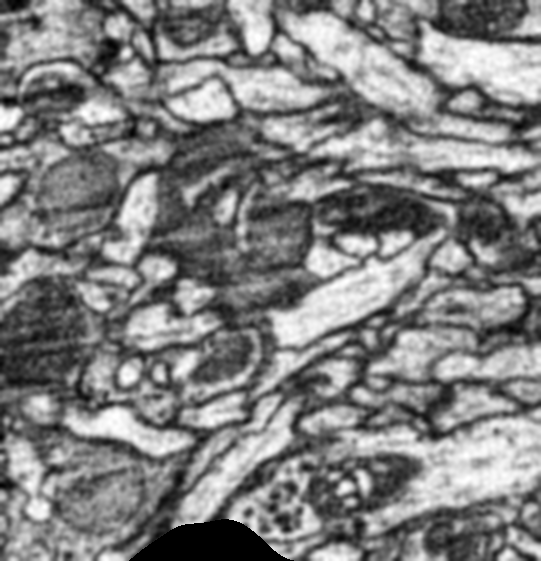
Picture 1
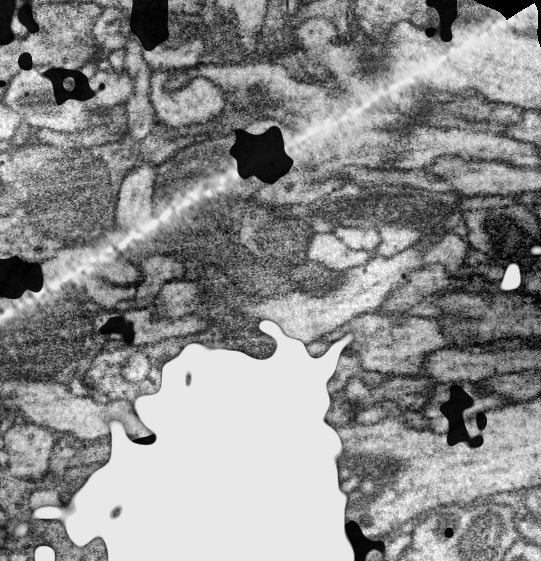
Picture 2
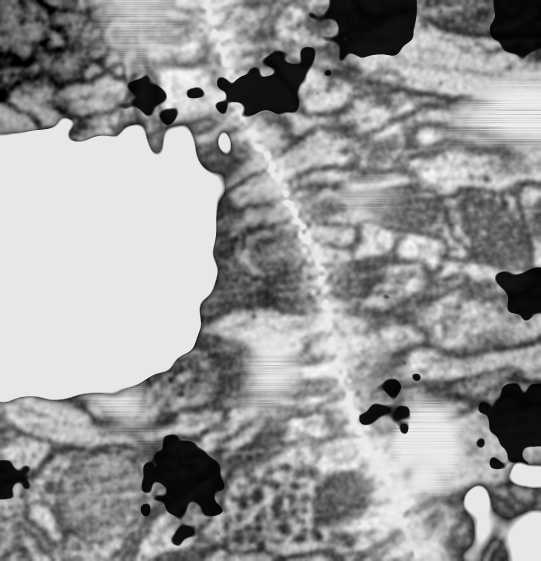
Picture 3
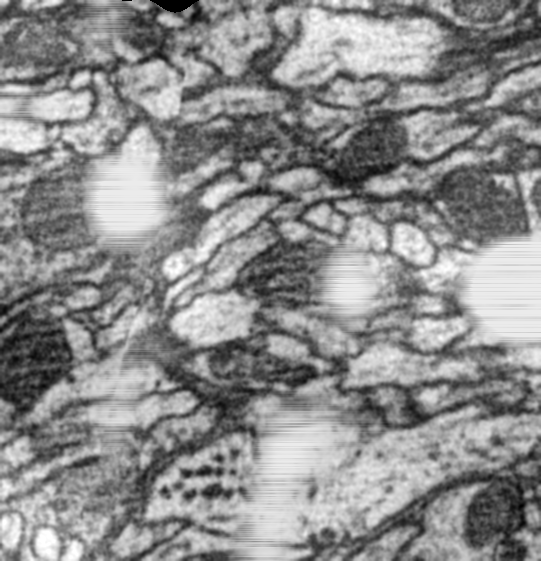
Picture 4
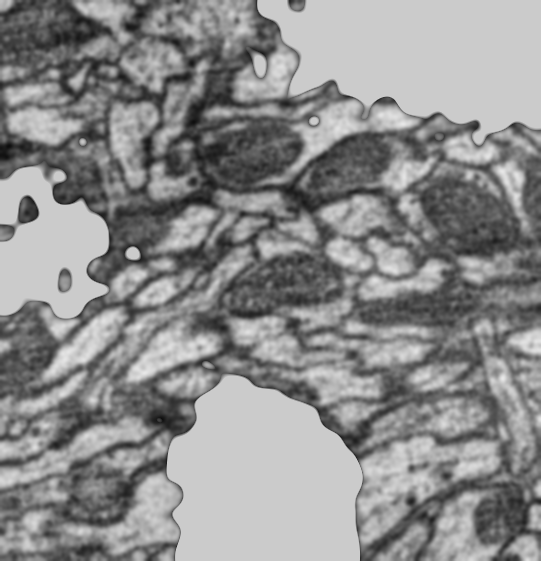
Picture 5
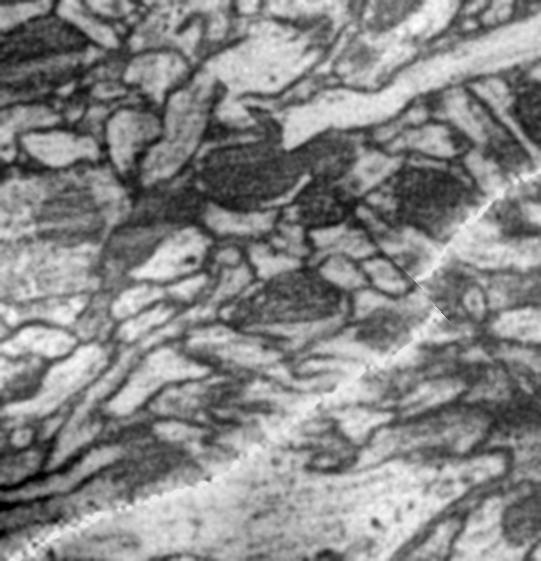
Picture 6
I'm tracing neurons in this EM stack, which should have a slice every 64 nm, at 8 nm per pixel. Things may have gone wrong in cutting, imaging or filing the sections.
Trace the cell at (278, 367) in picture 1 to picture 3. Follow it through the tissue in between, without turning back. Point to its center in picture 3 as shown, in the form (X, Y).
(103, 499)

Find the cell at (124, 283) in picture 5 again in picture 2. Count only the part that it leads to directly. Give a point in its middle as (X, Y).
(105, 294)

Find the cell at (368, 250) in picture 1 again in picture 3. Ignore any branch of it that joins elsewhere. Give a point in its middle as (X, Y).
(343, 237)

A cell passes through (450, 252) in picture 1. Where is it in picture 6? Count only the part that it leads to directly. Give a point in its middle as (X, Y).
(385, 275)

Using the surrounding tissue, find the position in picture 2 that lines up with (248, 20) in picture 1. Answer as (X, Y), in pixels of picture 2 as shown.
(240, 25)

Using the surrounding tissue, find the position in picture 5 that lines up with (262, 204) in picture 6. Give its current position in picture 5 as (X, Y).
(258, 185)

